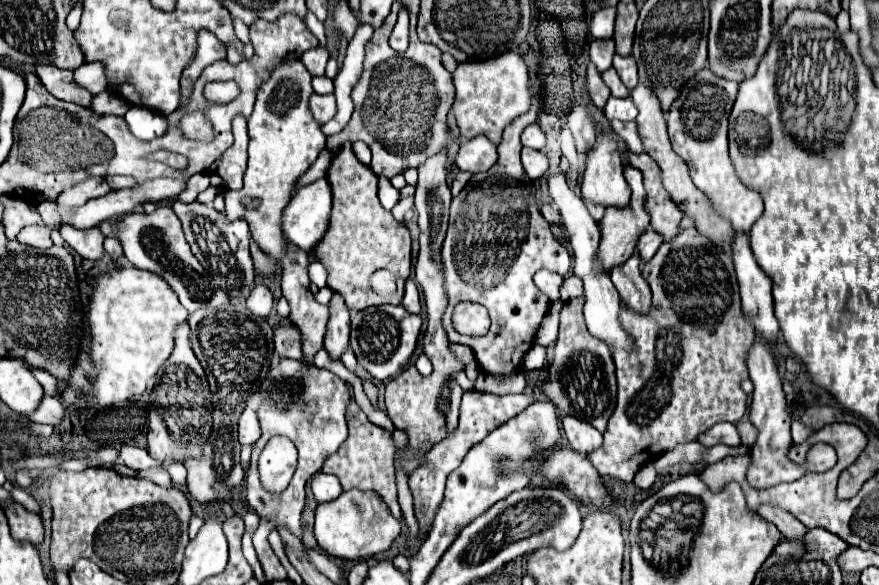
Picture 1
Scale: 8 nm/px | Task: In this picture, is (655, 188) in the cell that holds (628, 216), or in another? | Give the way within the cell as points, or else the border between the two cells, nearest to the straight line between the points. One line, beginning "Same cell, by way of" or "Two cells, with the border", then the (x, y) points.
Two cells, with the border (625, 162), (641, 170), (641, 173), (644, 175), (644, 186), (647, 190), (645, 209), (649, 212), (650, 226)

